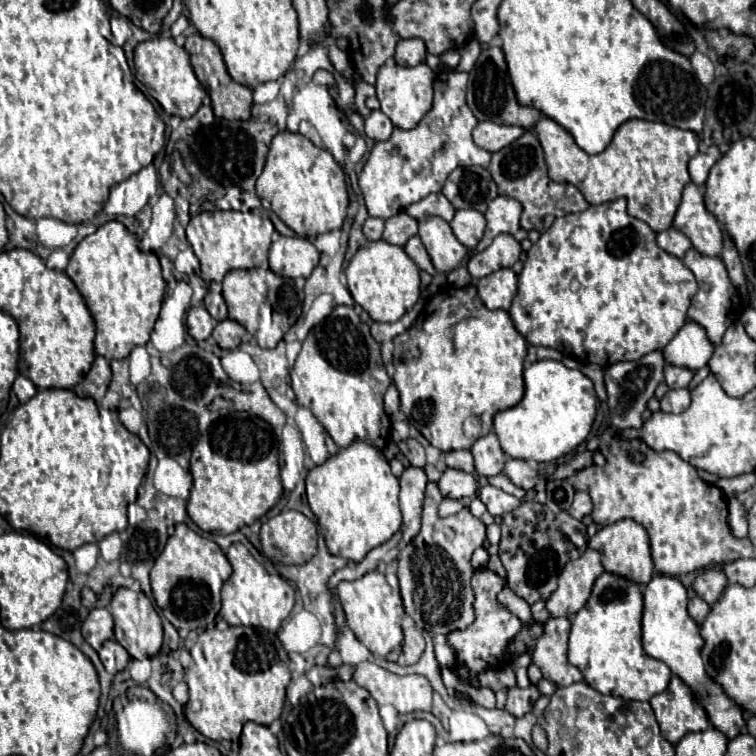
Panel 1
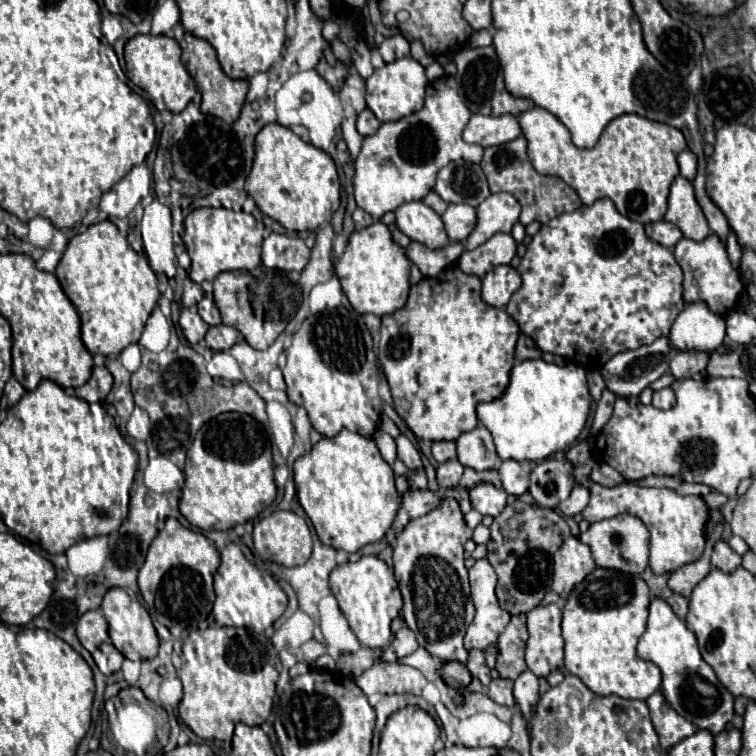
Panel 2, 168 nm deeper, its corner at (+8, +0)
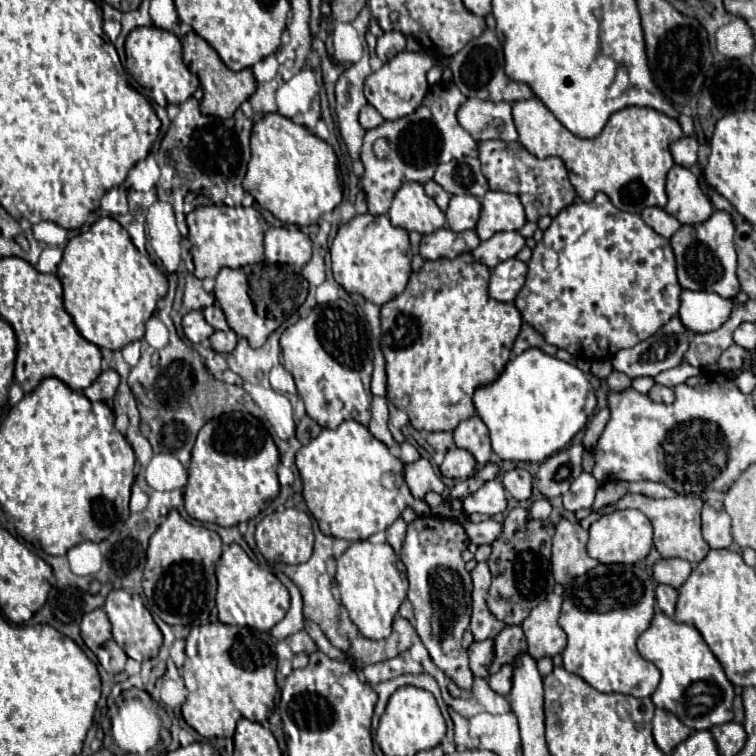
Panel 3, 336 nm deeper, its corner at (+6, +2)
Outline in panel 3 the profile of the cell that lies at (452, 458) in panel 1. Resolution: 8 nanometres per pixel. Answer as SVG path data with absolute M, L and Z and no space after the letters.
M429 432L427 442L437 450L437 452L447 452L453 446L453 434L451 432Z

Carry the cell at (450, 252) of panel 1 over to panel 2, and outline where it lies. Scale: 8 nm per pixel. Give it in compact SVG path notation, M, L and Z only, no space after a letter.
M421 200L401 204L395 210L395 216L395 226L411 240L425 244L431 250L449 246L449 236L445 232L441 216L435 214L435 210L431 210Z

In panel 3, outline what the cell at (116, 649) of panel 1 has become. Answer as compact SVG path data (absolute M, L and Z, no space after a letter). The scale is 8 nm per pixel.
M115 640L105 642L105 646L99 648L97 658L99 658L99 664L101 664L109 674L119 674L119 672L123 672L125 662L127 662L127 654L123 652L123 648L121 648Z

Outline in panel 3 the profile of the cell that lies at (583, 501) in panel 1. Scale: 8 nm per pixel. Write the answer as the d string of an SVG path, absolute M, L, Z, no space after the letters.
M583 472L577 480L573 480L571 488L563 494L563 506L569 512L577 512L581 508L591 508L597 488L599 488L599 482L593 478L593 474Z

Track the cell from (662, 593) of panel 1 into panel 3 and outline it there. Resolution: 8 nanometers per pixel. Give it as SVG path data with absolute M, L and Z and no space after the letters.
M655 612L655 618L637 640L637 650L661 672L661 682L651 700L657 708L675 714L691 730L709 730L733 720L733 684L727 680L719 660L713 656L695 626L677 624L673 618Z

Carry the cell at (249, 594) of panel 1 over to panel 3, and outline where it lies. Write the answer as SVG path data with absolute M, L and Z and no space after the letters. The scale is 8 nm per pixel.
M227 544L227 546L223 546L223 554L221 554L219 562L217 562L215 574L217 582L219 582L215 603L218 610L218 619L222 623L245 626L252 630L271 630L287 614L287 610L289 610L289 592L287 592L287 588L277 580L277 576L273 576L271 572L263 570L261 566L257 566L245 554L245 550L239 544Z

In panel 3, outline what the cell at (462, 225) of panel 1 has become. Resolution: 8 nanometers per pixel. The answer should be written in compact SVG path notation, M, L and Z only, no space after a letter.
M471 194L451 196L449 208L445 212L449 226L455 232L473 230L477 220L479 220L479 214L481 214L481 202Z

